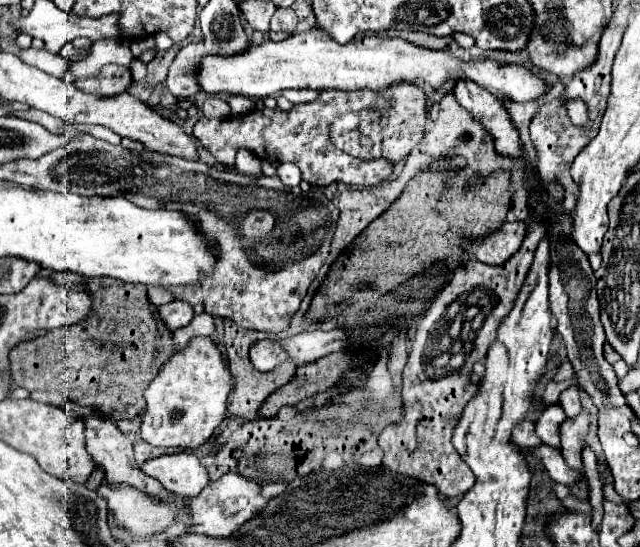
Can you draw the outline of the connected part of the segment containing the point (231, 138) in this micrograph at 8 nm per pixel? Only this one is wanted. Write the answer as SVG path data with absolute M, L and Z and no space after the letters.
M319 91L319 97L311 103L295 105L291 111L281 109L253 109L239 117L229 119L207 119L201 117L195 127L195 139L225 167L233 167L231 157L237 155L241 147L263 161L271 163L295 163L301 169L303 179L313 187L327 187L329 183L347 183L359 187L373 187L389 179L395 163L387 159L357 159L339 151L329 139L329 123L335 115L347 113L355 107L355 93L339 91Z

